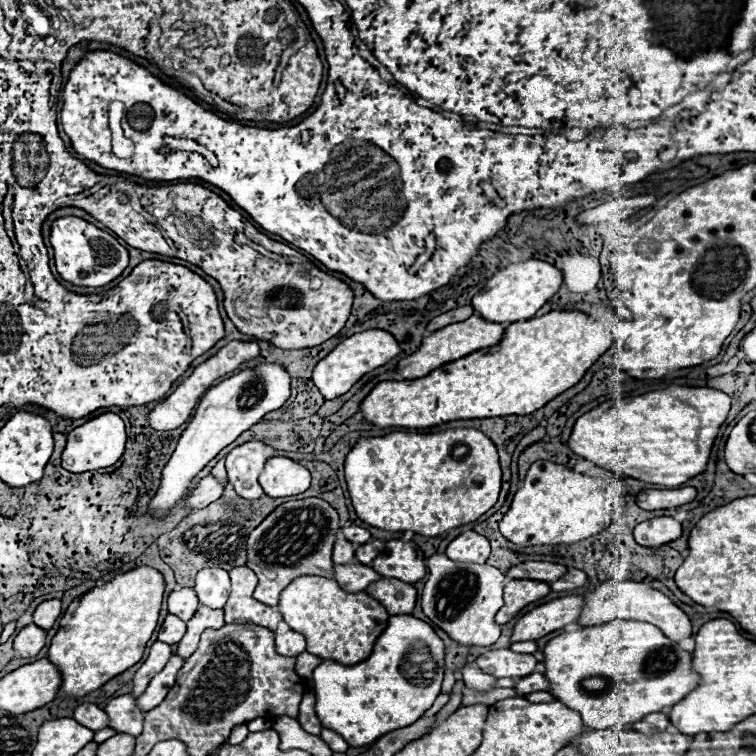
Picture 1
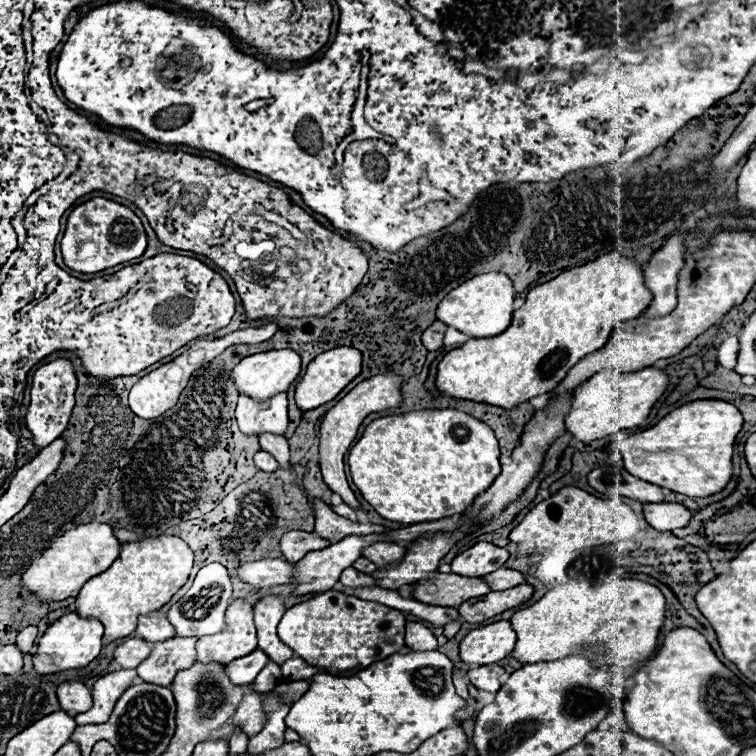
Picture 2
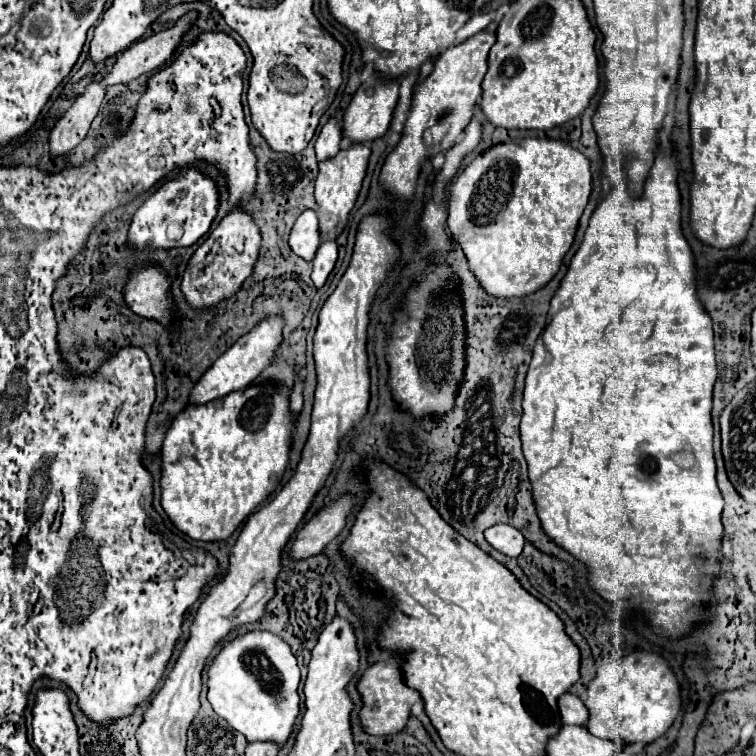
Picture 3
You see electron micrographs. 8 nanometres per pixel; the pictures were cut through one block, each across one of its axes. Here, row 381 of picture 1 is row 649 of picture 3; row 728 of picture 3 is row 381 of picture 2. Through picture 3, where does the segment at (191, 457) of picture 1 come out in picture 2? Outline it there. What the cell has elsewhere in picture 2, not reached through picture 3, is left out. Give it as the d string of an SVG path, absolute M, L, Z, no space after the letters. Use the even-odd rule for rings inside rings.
M290 348L252 354L232 370L240 394L248 394L256 400L266 400L272 394L286 392L298 374L300 356Z

